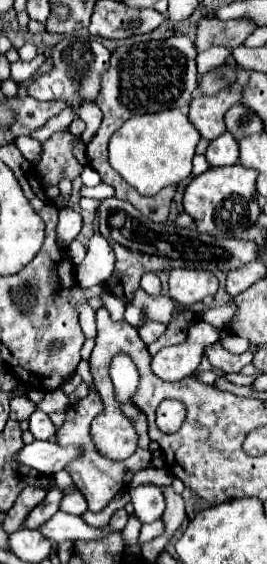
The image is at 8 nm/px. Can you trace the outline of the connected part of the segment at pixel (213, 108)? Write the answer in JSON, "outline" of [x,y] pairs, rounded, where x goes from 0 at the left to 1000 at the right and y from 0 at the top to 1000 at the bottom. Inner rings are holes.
{"outline":[[[914,126],[891,129],[891,144],[869,158],[824,161],[801,172],[764,172],[734,168],[712,183],[712,215],[734,222],[734,229],[757,236],[772,250],[801,250],[824,243],[846,225],[839,225],[839,200],[899,179],[899,158],[921,151],[929,133]]]}

